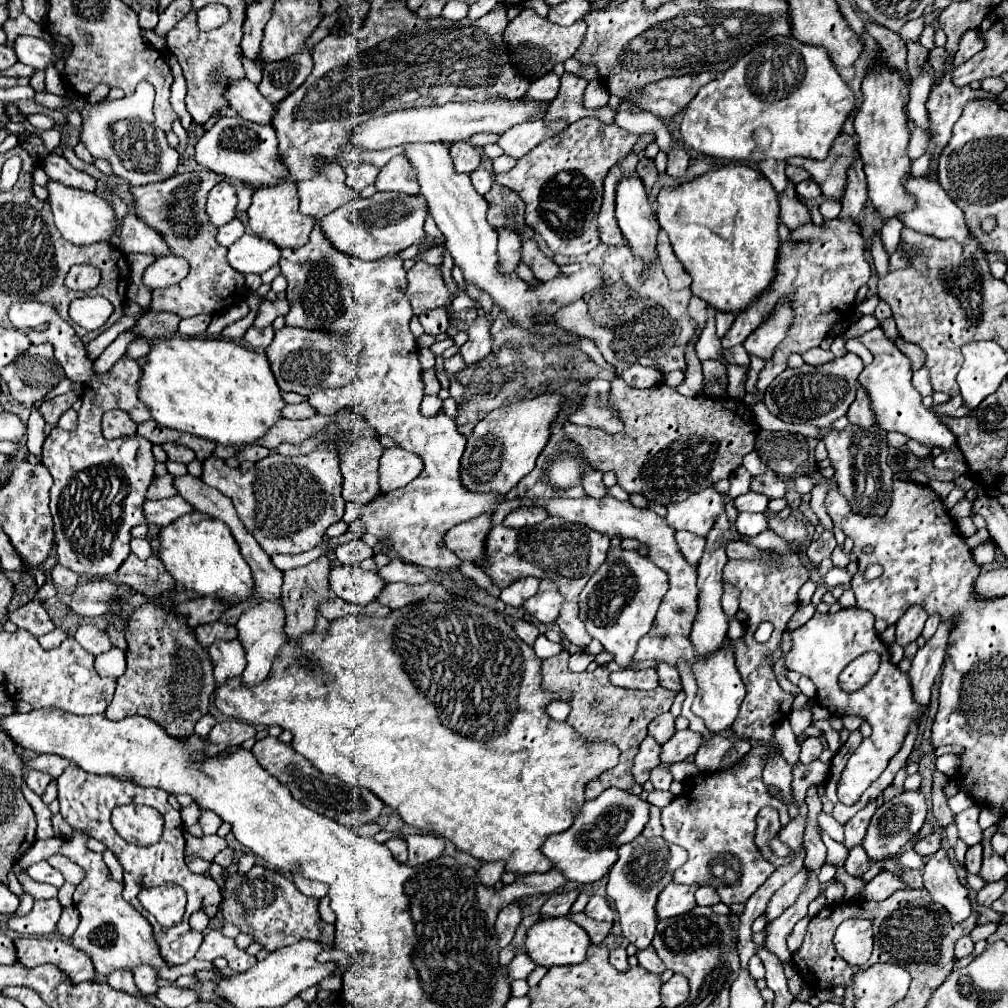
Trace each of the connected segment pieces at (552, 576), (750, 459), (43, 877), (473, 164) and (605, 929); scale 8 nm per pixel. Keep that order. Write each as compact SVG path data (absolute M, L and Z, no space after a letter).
M557 516L545 518L541 524L533 528L505 528L503 524L495 526L487 538L487 566L483 570L491 576L493 584L499 588L507 588L519 578L535 576L537 580L555 582L559 594L565 598L561 604L561 612L555 620L561 634L585 648L591 642L587 638L587 630L577 616L577 598L587 580L597 572L597 568L605 562L609 550L609 536L601 536L601 532L593 532L589 528L581 528L579 524L565 524L565 520L557 520Z
M755 450L747 454L743 458L743 466L750 472L751 475L762 474L768 469L767 465L759 458Z
M46 861L33 864L28 868L27 873L33 880L53 885L58 889L64 884L61 872L50 866Z
M469 142L451 144L449 152L451 152L451 158L453 158L453 164L455 164L457 172L465 172L467 174L467 172L477 170L477 166L481 164L481 154Z
M581 912L581 914L567 914L567 918L571 918L573 922L577 922L577 924L589 934L589 938L591 938L593 944L601 944L603 938L609 934L609 930L611 930L611 926L613 926L613 924L609 924L609 922L591 920L591 918L585 916L583 912Z

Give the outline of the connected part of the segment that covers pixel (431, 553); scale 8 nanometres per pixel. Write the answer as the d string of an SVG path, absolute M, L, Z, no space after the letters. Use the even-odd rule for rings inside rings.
M315 226L305 246L281 250L279 266L281 274L287 278L287 300L291 306L285 316L287 326L353 332L365 342L365 348L355 362L357 378L339 390L315 392L307 396L307 402L323 416L333 416L347 406L357 410L381 436L393 438L401 448L415 452L425 462L423 472L411 484L381 494L367 506L359 506L359 522L377 538L391 538L393 548L405 562L431 569L457 568L461 560L443 546L445 532L481 512L495 512L497 504L505 500L497 494L473 494L461 488L459 460L465 450L465 438L457 432L455 420L447 414L425 418L419 412L423 398L423 368L417 360L415 336L409 330L413 310L405 296L407 280L403 262L397 256L363 262L341 254L325 240L319 226Z

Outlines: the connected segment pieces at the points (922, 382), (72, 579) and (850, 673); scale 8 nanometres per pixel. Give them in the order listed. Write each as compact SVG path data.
M921 368L913 374L913 386L921 392L921 396L933 394L933 388L931 388L931 382L929 382L929 372L925 368Z
M57 564L53 568L51 580L55 582L55 586L61 586L61 588L73 588L73 586L79 584L79 576L73 570L69 570L69 568L61 566L61 564Z
M865 652L859 658L855 658L839 676L841 688L847 692L855 692L861 686L865 686L873 674L879 668L879 654L877 652Z

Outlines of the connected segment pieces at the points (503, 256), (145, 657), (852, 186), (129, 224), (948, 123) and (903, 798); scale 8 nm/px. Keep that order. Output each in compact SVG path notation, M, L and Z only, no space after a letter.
M497 228L499 232L499 260L503 272L513 272L521 262L521 236L509 228Z
M131 554L125 564L121 564L121 570L117 570L117 578L143 594L147 602L125 616L127 670L117 680L117 690L105 710L105 716L109 720L145 716L169 730L169 736L191 736L195 722L207 714L209 698L217 686L209 652L197 642L193 630L185 628L185 620L169 612L173 604L159 600L163 592L173 592L177 584L157 554L147 560L139 560Z
M857 156L857 160L847 168L847 186L845 186L845 194L841 198L843 210L841 210L839 218L849 216L855 222L859 222L865 202L867 202L867 182L865 182L865 174L863 174L863 164Z
M127 212L127 216L121 222L121 250L125 254L133 252L145 252L153 254L157 258L167 256L169 248L163 240L163 236L157 234L157 230L149 228L135 212Z
M951 68L947 74L941 78L941 84L933 88L929 100L927 100L927 110L931 118L931 146L933 146L933 172L937 170L937 160L943 150L943 146L951 138L951 128L961 116L961 110L967 100L973 99L995 99L996 96L983 89L973 90L968 87L957 87L951 82Z
M921 788L905 790L903 794L895 796L893 800L889 800L877 808L877 812L873 814L871 824L867 828L867 836L863 840L863 848L869 856L869 860L881 860L881 858L887 858L893 854L901 854L903 848L911 844L911 840L917 836L917 832L923 826L925 816L927 816L927 800L923 802L923 798L925 798L925 794Z

